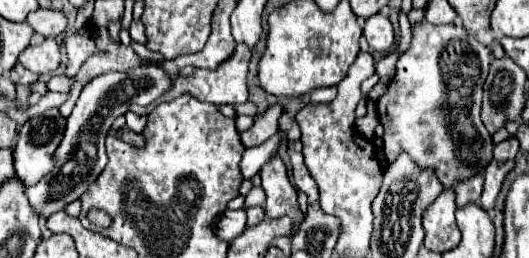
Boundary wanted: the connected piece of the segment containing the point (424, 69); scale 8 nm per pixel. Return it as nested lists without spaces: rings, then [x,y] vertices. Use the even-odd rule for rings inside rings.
[[[420,22],[412,30],[412,44],[404,56],[396,62],[396,76],[388,84],[388,92],[376,102],[380,124],[384,126],[384,154],[388,162],[394,162],[398,154],[406,152],[420,168],[434,168],[438,180],[444,188],[454,188],[458,182],[482,174],[482,170],[492,162],[492,136],[480,120],[482,104],[482,84],[488,76],[490,48],[482,46],[470,32],[456,24],[434,26],[430,22]]]

